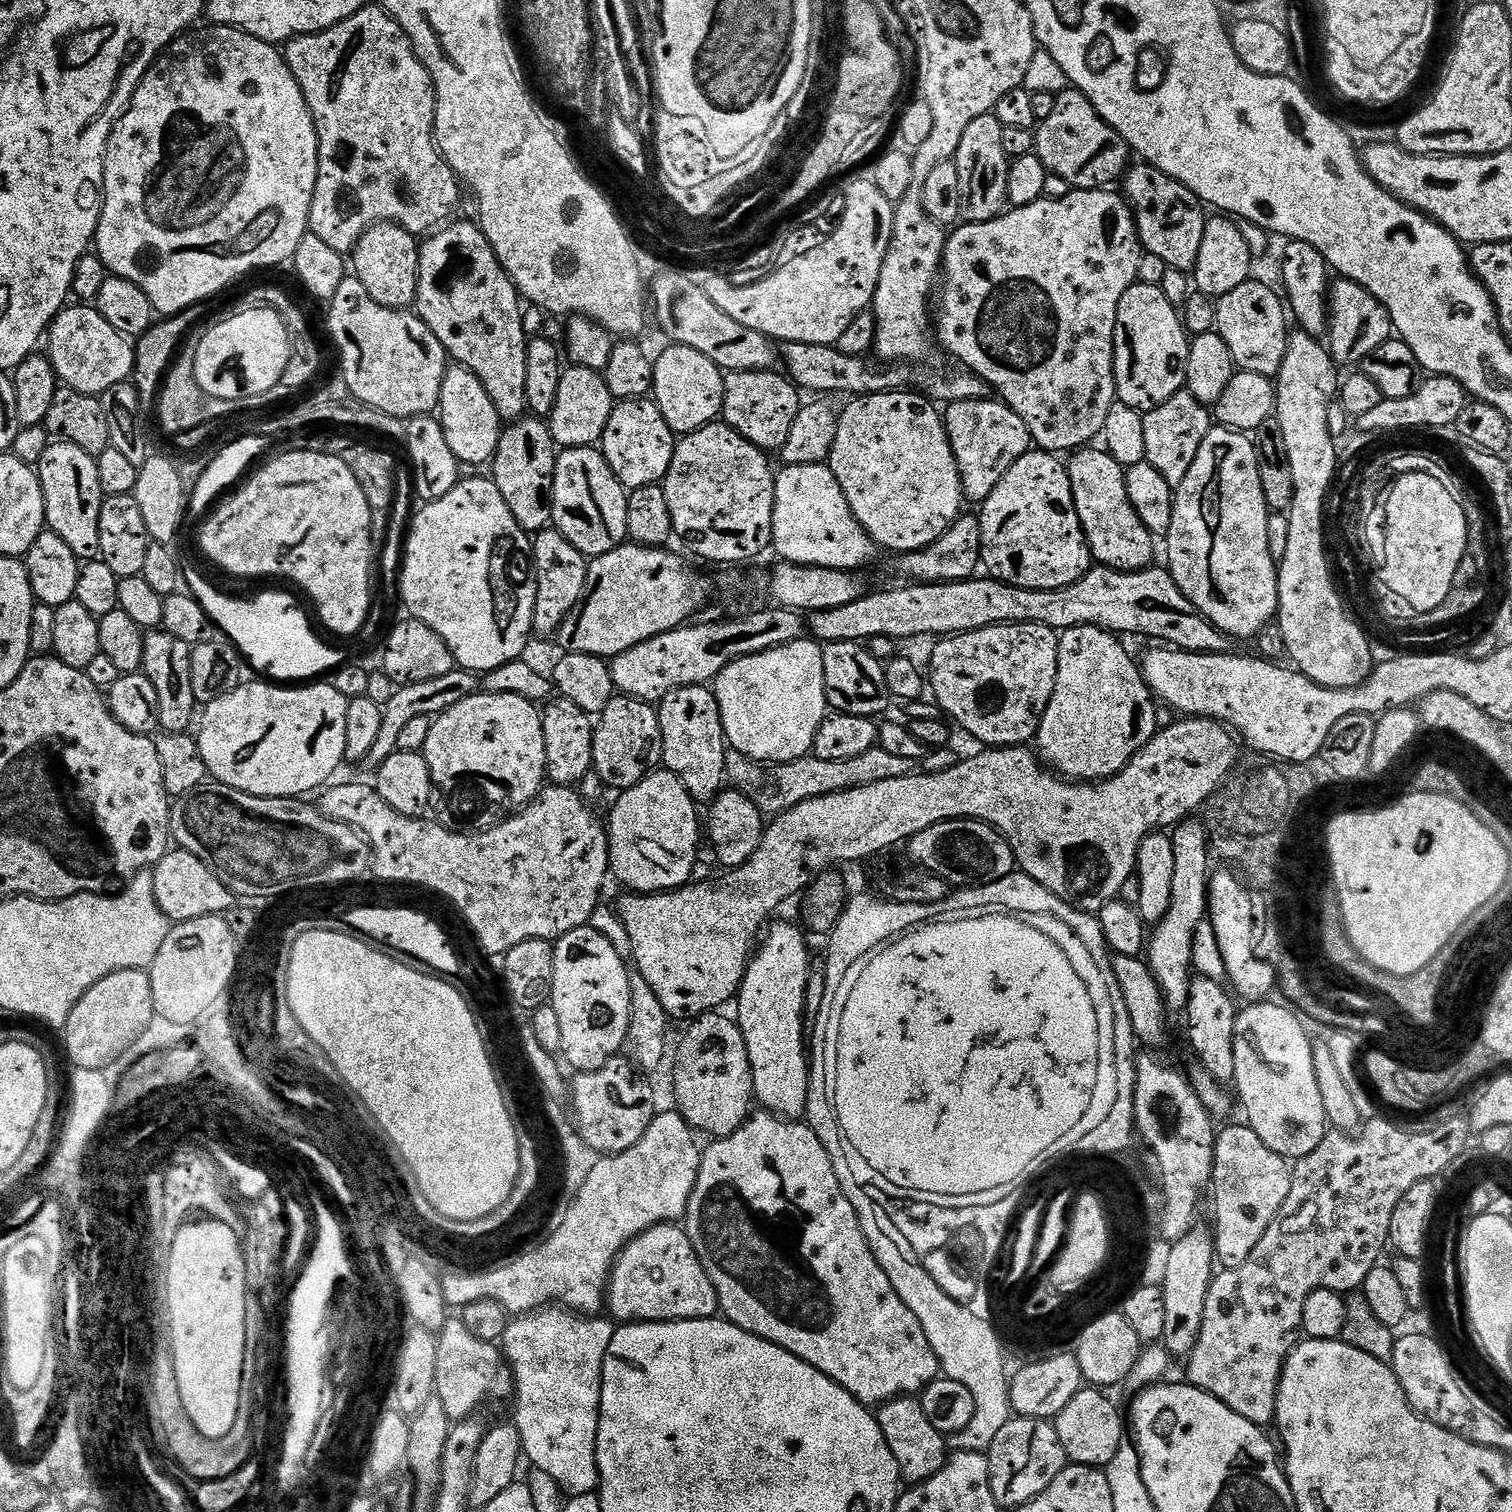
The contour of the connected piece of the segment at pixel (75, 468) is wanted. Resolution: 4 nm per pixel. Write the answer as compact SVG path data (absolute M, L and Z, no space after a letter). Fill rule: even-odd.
M63 442L49 443L46 454L42 454L38 465L38 475L44 495L44 518L47 527L81 562L95 560L100 554L98 542L98 514L105 495L98 482L96 457L86 454L73 444Z

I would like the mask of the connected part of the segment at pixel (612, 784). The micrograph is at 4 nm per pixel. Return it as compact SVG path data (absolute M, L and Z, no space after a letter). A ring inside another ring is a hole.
M623 694L613 696L606 710L595 717L592 733L592 767L609 789L633 788L649 772L661 767L664 751L660 714L649 701Z

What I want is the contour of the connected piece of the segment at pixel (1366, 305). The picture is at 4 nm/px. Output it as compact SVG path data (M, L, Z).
M1343 278L1331 281L1328 293L1326 347L1337 365L1360 365L1370 353L1378 350L1378 346L1382 346L1382 342L1389 340L1393 332L1392 319L1384 308L1384 303L1374 298L1370 290L1358 286L1358 282L1350 282Z

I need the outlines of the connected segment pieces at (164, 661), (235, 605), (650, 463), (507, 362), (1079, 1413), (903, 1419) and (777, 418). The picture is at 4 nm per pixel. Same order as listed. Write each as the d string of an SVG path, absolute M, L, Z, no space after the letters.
M163 630L145 631L142 674L150 678L150 682L154 682L154 690L158 690L158 722L165 732L188 732L191 724L193 727L198 705L194 686L190 683L191 657L192 645L182 642L182 638L174 638L174 634Z
M185 567L182 580L187 591L206 610L217 629L236 645L253 669L265 672L276 682L312 682L325 672L340 667L342 657L324 640L316 637L308 616L288 592L260 592L253 600L235 600L219 592L196 568Z
M655 399L622 400L613 407L606 422L602 451L610 470L620 479L625 489L641 488L660 484L670 470L674 458L677 437L666 426L662 410L658 410Z
M456 223L441 227L420 245L420 281L415 307L420 319L426 322L426 326L430 326L438 342L442 342L449 357L459 367L469 368L478 378L478 382L482 382L501 421L519 420L526 412L526 350L530 339L523 332L525 313L522 311L522 297L512 285L511 278L498 262L490 242L479 227L475 223Z
M1095 1386L1081 1387L1070 1402L1055 1417L1058 1438L1062 1442L1062 1450L1066 1450L1069 1461L1073 1464L1085 1464L1091 1468L1104 1468L1118 1454L1118 1446L1126 1440L1126 1420L1120 1417L1111 1395L1105 1394Z
M915 1395L898 1396L895 1400L888 1400L879 1405L875 1413L878 1426L886 1438L886 1446L890 1446L890 1454L894 1454L894 1462L898 1462L900 1479L905 1485L921 1484L950 1459L950 1449L945 1436L938 1430L934 1430L930 1418L926 1418L926 1410L922 1410L919 1399Z
M730 372L724 378L723 423L742 434L742 438L754 442L754 446L765 450L778 450L786 438L790 438L790 426L794 426L794 418L798 418L802 406L801 389L787 375L777 372Z

